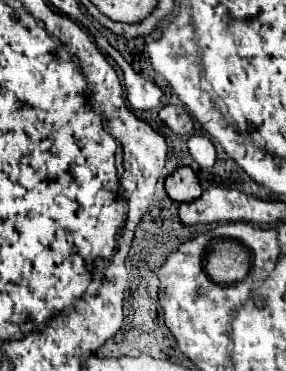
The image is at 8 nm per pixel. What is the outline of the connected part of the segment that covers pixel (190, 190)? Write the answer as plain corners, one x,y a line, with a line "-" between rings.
179,167
173,175
169,175
165,181
165,191
177,203
191,203
203,193
191,167

